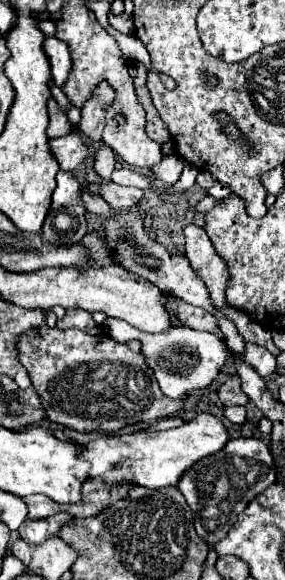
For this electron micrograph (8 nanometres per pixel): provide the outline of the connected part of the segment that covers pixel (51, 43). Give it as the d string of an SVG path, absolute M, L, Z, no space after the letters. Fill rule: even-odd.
M47 38L45 42L45 54L49 54L49 62L53 66L53 80L59 88L65 86L67 78L69 78L69 72L71 72L71 66L73 66L73 60L71 60L71 50L69 50L69 44L59 40L59 38Z

